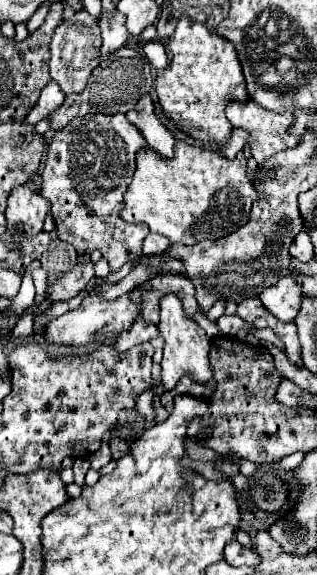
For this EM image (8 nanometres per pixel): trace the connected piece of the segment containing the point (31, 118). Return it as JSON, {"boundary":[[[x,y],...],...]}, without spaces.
{"boundary":[[[50,80],[50,84],[42,88],[42,94],[40,94],[40,100],[38,100],[36,108],[28,114],[28,122],[30,124],[40,122],[50,112],[54,112],[62,102],[64,102],[64,94],[60,92],[60,86],[54,80]]]}

